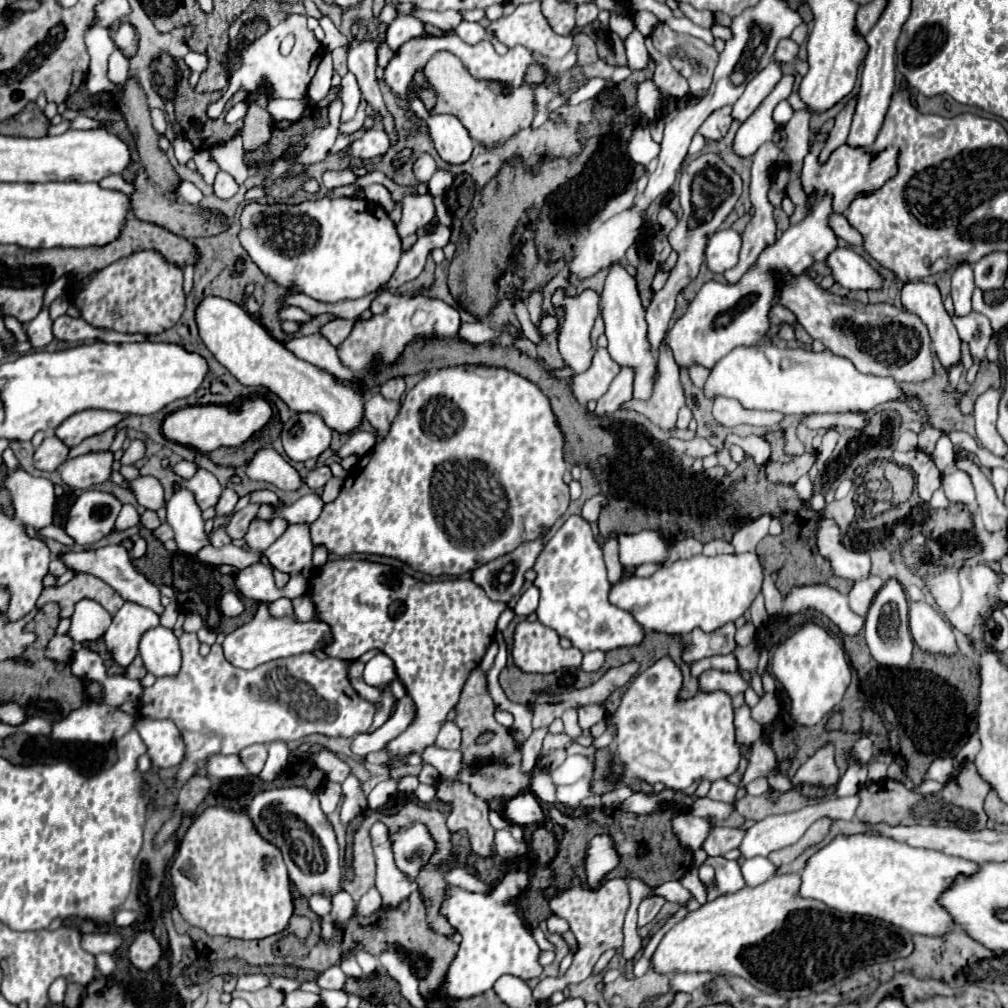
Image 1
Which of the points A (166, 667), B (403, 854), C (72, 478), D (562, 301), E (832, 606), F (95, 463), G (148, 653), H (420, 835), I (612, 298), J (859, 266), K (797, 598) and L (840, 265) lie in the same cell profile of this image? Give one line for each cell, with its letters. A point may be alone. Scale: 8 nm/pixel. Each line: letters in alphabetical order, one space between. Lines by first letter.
A G
B H
C F
D
E K
I
J L

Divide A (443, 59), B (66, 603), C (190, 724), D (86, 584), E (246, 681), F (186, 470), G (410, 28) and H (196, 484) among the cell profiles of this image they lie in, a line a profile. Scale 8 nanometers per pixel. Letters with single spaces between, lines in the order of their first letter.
A
B D
C E
F
G
H

